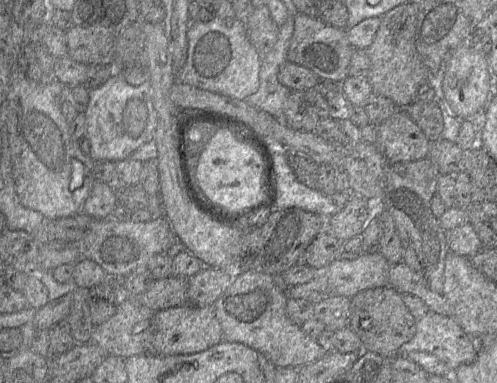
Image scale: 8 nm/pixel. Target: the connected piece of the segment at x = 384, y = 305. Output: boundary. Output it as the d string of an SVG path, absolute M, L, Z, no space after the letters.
M391 286L366 289L350 302L349 326L362 342L363 351L372 351L387 358L399 355L400 347L416 332L416 318L405 305L402 294Z

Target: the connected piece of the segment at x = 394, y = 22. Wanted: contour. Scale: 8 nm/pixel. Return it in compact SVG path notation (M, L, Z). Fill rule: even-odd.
M411 2L398 5L381 17L374 40L366 49L371 61L368 80L373 92L391 99L397 107L412 104L428 83L428 68L416 48L416 26L415 5Z

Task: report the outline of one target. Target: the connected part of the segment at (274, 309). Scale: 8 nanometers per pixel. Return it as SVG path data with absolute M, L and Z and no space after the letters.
M251 269L237 270L231 284L224 293L213 303L216 317L223 331L223 341L245 344L270 360L275 367L300 367L312 363L326 353L319 345L317 339L305 334L301 326L294 323L286 313L288 288L280 288L276 283L276 277L270 274Z

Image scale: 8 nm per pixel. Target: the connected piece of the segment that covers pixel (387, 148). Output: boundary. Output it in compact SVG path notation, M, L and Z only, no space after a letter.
M397 110L379 125L376 146L390 164L428 157L432 142L403 110Z

